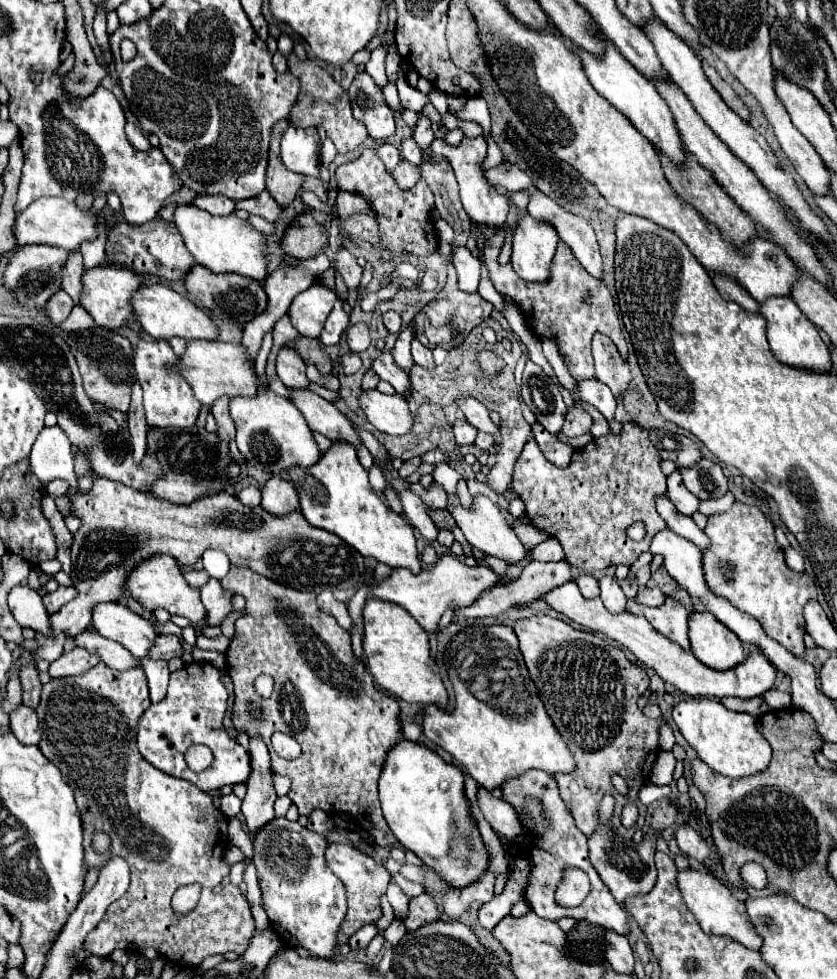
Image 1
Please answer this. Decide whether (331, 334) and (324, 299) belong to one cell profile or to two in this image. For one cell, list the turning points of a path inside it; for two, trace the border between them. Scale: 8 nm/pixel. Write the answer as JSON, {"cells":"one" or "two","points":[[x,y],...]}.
{"cells":"two","points":[[319,339],[322,330],[324,329],[326,320],[328,319],[328,316],[330,315],[330,312],[332,311],[332,308],[334,307],[337,298]]}

